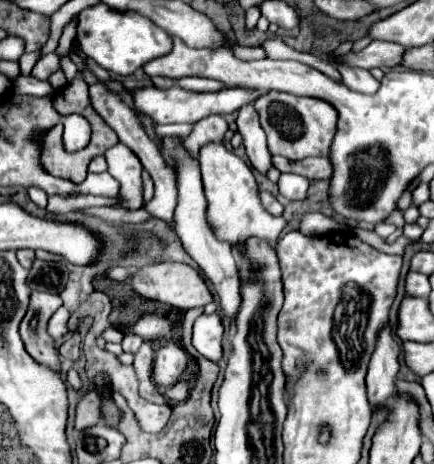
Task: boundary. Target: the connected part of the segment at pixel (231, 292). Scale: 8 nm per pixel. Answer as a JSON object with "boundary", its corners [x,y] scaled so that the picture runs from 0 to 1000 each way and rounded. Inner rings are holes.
{"boundary":[[[378,293],[369,310],[369,328],[392,362],[406,366],[406,392],[410,392],[410,444],[401,457],[401,496],[424,530],[424,539],[456,565],[456,573],[470,582],[479,603],[493,612],[498,634],[507,642],[507,668],[516,681],[539,685],[548,672],[548,655],[558,647],[553,638],[553,595],[548,595],[548,573],[544,556],[535,543],[530,522],[502,517],[493,504],[479,466],[475,466],[475,444],[479,431],[465,409],[465,388],[461,388],[461,358],[456,345],[438,336],[438,328],[424,319],[415,293]]]}

